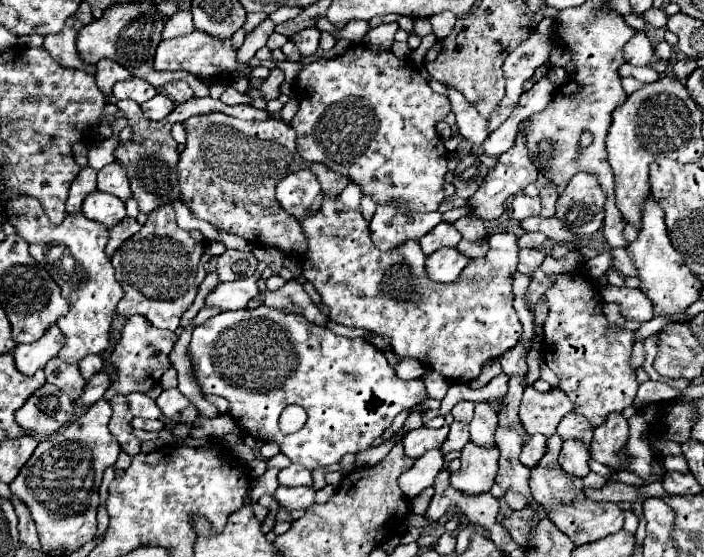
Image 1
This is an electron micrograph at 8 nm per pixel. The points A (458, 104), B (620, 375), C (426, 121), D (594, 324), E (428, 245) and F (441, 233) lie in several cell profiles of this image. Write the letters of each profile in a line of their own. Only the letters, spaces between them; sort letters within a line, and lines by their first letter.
A
B D
C
E F

